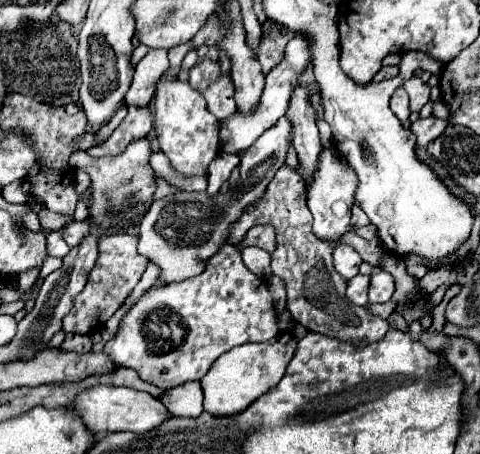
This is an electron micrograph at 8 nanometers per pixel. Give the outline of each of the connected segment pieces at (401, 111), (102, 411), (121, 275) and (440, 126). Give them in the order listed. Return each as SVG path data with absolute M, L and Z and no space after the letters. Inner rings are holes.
M399 86L397 90L395 90L395 94L391 96L391 110L393 110L393 114L401 120L401 122L405 122L407 118L409 118L409 98L407 98L407 92Z
M115 386L89 388L81 396L77 396L75 404L69 406L69 410L77 412L83 418L85 426L95 432L131 430L135 434L143 434L143 432L151 432L151 430L159 428L169 418L173 418L173 414L165 408L165 404L159 398L155 398L147 392L139 392L139 390L131 390L131 388L115 388Z
M111 234L99 240L99 258L89 274L87 286L73 300L73 310L63 318L63 330L73 334L87 334L91 330L101 330L105 322L123 306L125 298L137 286L141 274L145 272L147 258L137 252L137 236L133 234Z
M429 116L425 120L417 120L411 124L411 132L415 134L419 148L427 148L433 140L437 140L443 134L445 128L447 128L445 120L439 120L435 116Z

